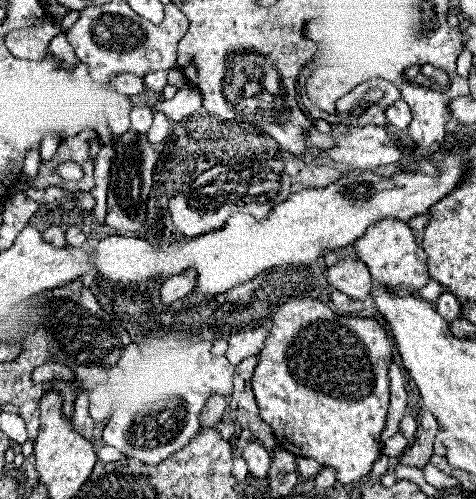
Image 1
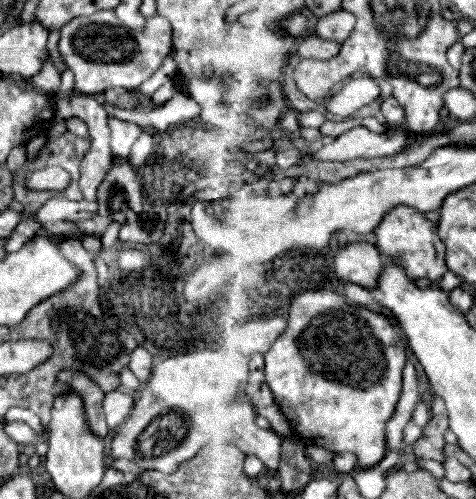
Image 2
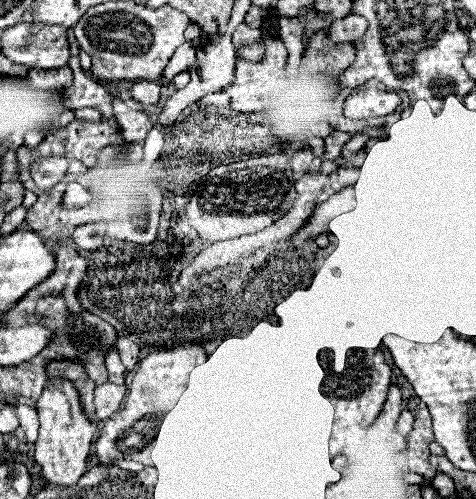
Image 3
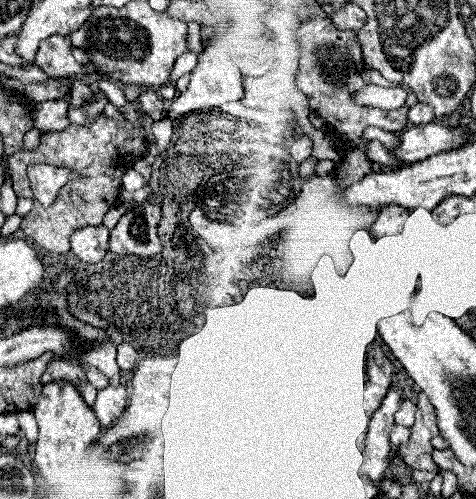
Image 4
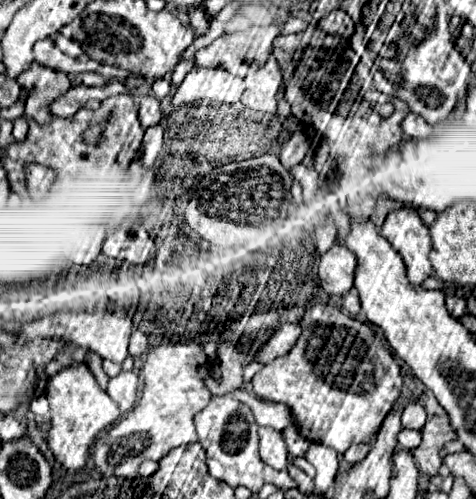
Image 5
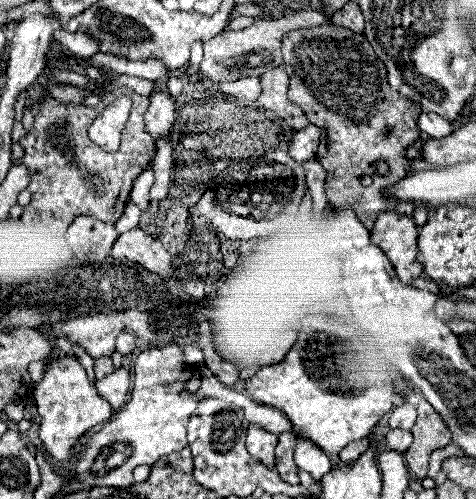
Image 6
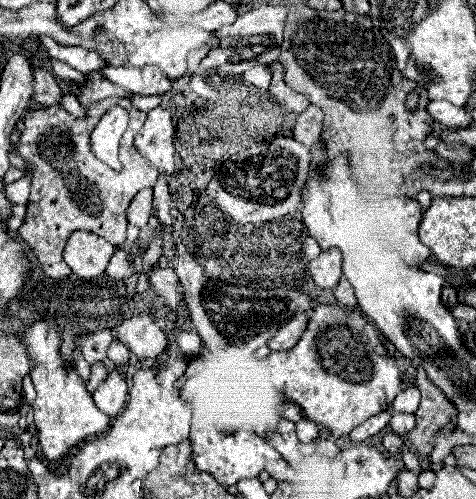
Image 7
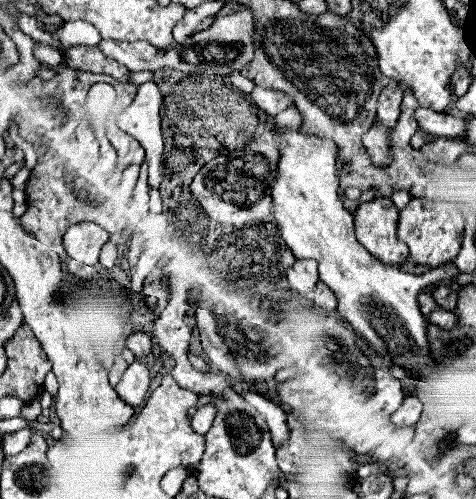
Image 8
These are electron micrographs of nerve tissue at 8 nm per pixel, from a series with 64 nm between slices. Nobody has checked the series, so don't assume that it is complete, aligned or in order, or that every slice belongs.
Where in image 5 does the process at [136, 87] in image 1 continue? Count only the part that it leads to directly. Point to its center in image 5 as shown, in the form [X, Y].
[150, 107]

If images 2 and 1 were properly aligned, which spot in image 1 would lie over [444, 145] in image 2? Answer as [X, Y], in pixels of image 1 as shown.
[456, 152]

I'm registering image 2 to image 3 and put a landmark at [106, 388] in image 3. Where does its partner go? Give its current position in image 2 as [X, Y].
[118, 395]

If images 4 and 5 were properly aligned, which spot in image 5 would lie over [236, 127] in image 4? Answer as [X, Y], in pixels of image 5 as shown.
[227, 123]

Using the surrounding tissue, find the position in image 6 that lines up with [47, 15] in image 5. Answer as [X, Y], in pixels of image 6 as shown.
[57, 12]

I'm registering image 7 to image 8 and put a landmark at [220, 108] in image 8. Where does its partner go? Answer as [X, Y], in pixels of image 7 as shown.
[243, 105]

